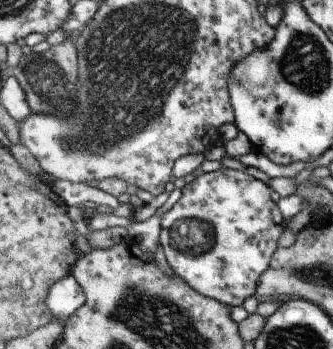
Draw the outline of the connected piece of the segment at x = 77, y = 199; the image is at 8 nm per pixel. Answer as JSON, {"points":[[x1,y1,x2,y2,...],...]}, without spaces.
{"points":[[56,180,52,184,52,191,59,196,59,199,66,207,75,206,81,207,85,202,93,202,101,206,109,206,109,208,124,209,130,211,129,206,120,206,117,199,110,194,91,187,85,183,72,183,66,180]]}

